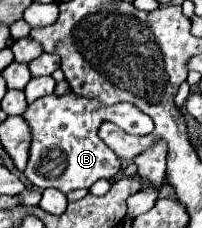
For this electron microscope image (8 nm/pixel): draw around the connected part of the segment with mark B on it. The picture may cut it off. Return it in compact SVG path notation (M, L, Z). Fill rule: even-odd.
M68 92L64 96L50 94L46 98L40 98L32 102L22 116L34 130L34 144L30 146L30 164L24 170L26 178L42 190L56 188L64 194L78 188L90 188L100 178L112 180L120 172L122 164L118 156L98 138L98 128L102 122L114 122L128 134L136 136L146 136L154 130L154 120L130 102L100 106L98 100L88 100L74 92Z

